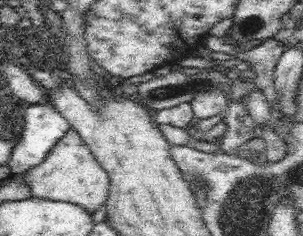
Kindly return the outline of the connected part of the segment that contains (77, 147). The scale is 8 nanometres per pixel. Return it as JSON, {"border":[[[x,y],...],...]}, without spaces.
{"border":[[[72,128],[56,142],[42,164],[24,172],[31,197],[71,202],[93,214],[108,198],[110,179],[82,137]]]}

